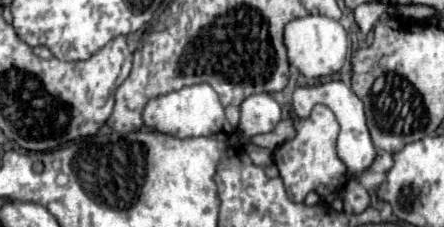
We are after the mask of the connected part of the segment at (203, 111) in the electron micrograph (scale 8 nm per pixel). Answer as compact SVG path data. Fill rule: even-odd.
M200 83L152 99L144 109L144 125L150 127L152 131L160 131L176 137L200 137L200 135L212 137L224 131L226 117L216 91L210 85Z

